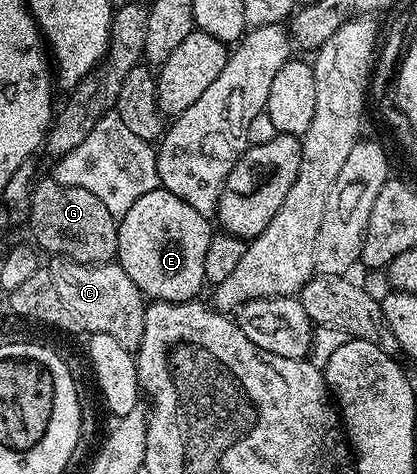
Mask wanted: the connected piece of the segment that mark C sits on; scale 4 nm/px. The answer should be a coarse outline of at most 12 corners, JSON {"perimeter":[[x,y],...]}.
{"perimeter":[[55,257],[61,303],[88,334],[138,350],[145,298],[117,263]]}

